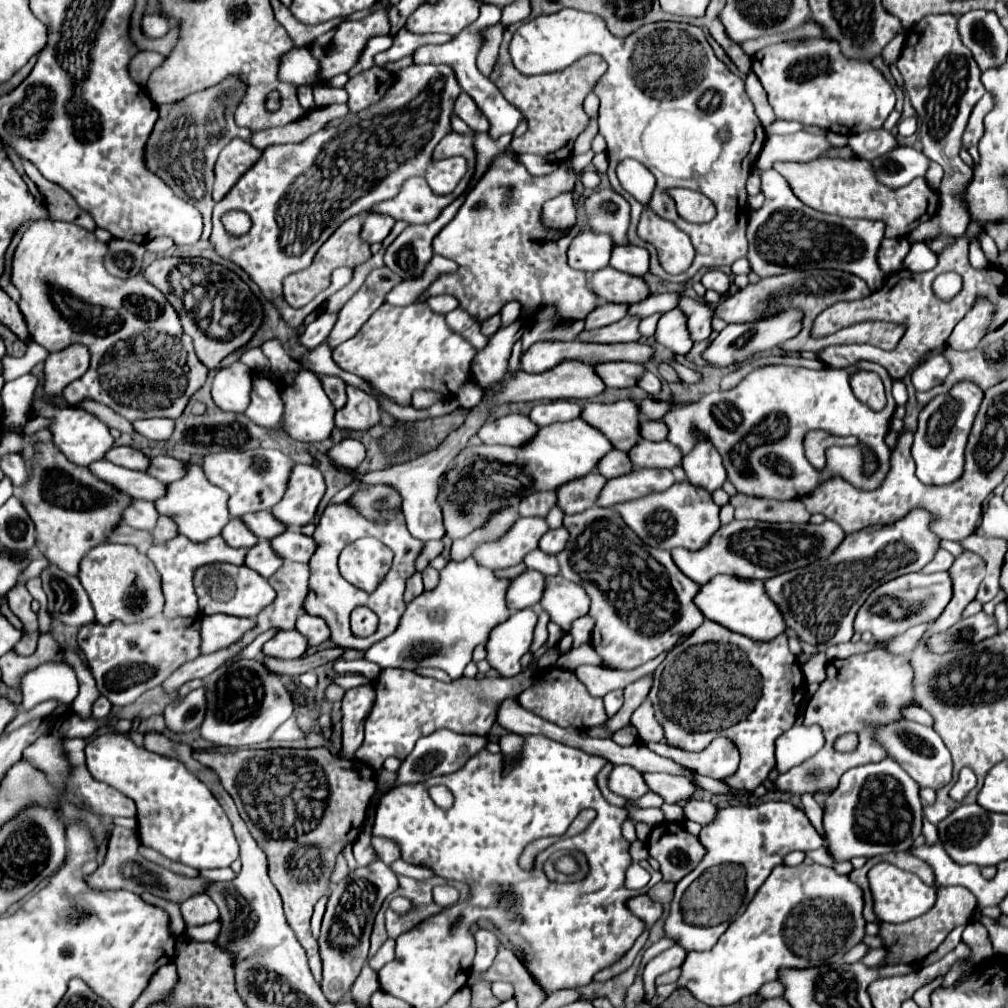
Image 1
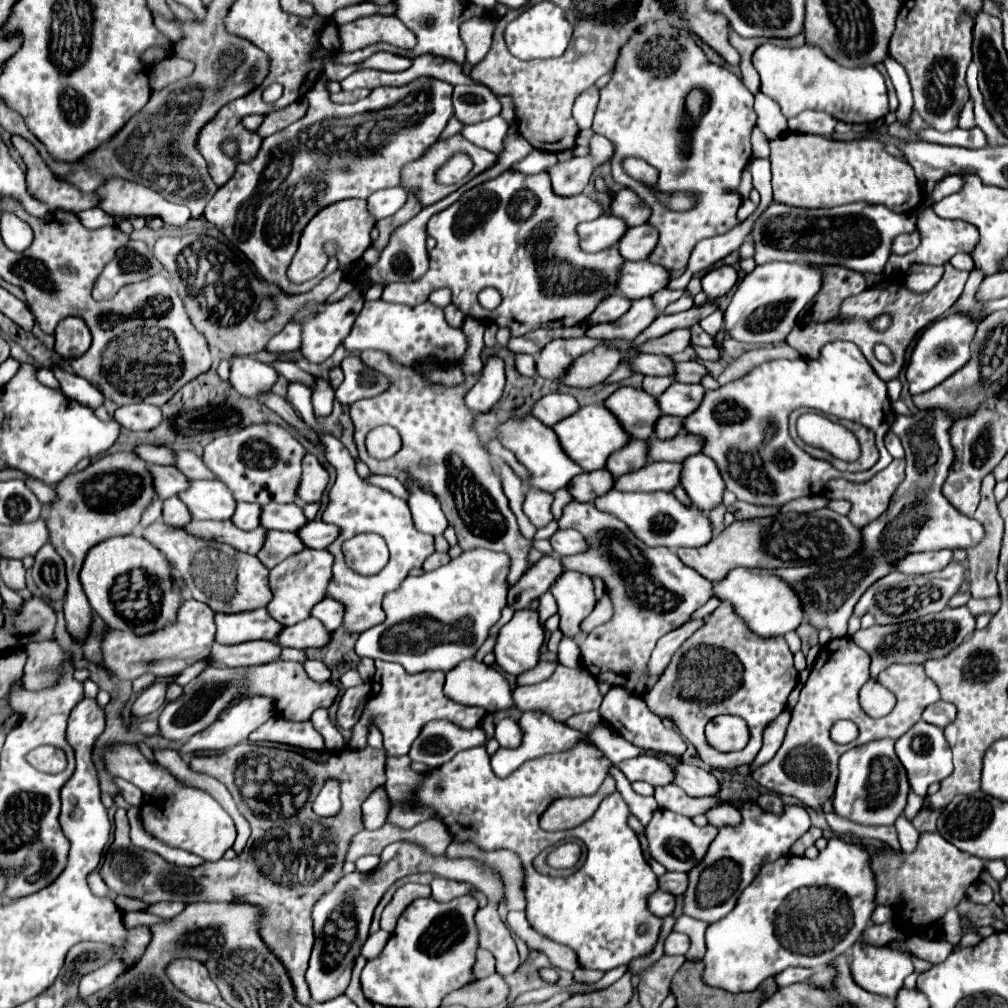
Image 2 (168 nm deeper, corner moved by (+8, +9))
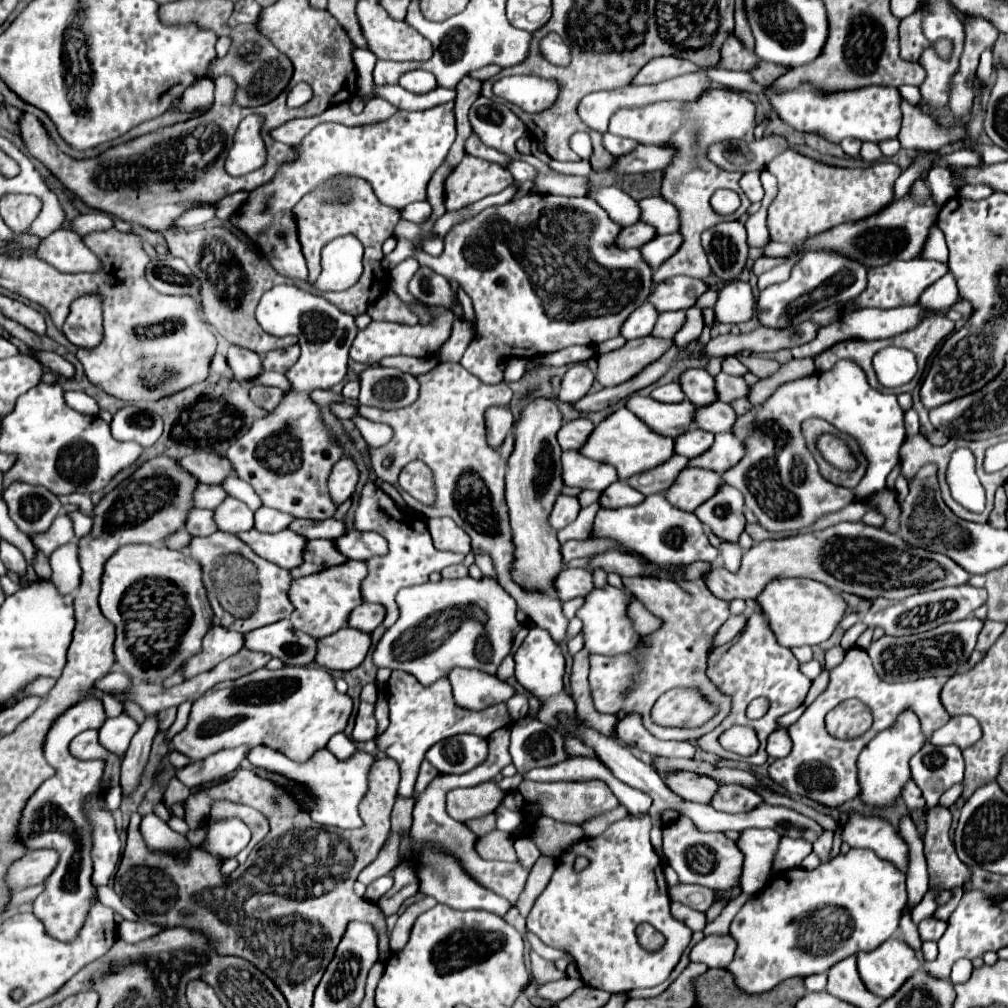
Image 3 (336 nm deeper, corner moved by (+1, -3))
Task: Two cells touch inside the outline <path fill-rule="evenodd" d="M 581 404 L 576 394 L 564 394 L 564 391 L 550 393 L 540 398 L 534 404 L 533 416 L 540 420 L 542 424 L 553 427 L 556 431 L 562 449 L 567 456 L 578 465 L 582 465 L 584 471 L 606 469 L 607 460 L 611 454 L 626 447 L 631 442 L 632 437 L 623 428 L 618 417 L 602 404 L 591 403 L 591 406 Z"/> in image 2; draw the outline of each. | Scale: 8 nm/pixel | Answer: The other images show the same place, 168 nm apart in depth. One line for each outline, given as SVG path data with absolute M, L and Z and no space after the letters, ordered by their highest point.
M564 391L550 393L540 398L538 403L534 404L533 416L540 420L542 424L553 427L558 422L575 414L582 407L576 394L564 394Z
M591 403L591 406L582 407L572 416L558 422L553 426L556 431L562 449L566 451L567 456L578 465L582 465L584 471L593 472L593 470L606 469L607 460L611 454L626 447L631 442L632 437L626 429L623 428L618 417L602 404Z

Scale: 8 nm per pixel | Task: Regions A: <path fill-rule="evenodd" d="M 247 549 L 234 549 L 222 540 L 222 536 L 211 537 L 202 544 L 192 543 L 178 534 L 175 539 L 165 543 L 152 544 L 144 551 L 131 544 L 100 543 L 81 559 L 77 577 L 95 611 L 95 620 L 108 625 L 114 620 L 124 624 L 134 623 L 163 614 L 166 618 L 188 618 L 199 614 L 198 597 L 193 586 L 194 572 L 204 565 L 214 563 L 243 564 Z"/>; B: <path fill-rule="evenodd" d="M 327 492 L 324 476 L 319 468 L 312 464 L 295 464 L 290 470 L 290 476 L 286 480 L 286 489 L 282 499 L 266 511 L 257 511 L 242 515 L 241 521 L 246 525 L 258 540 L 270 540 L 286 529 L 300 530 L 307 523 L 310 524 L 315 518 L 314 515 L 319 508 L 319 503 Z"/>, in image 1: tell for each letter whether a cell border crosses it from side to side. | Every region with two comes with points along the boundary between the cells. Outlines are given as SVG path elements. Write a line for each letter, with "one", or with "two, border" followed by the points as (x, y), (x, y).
A: two, border (145, 551), (144, 553), (160, 578), (160, 589), (164, 600), (163, 613)
B: two, border (269, 510), (277, 520), (287, 528)

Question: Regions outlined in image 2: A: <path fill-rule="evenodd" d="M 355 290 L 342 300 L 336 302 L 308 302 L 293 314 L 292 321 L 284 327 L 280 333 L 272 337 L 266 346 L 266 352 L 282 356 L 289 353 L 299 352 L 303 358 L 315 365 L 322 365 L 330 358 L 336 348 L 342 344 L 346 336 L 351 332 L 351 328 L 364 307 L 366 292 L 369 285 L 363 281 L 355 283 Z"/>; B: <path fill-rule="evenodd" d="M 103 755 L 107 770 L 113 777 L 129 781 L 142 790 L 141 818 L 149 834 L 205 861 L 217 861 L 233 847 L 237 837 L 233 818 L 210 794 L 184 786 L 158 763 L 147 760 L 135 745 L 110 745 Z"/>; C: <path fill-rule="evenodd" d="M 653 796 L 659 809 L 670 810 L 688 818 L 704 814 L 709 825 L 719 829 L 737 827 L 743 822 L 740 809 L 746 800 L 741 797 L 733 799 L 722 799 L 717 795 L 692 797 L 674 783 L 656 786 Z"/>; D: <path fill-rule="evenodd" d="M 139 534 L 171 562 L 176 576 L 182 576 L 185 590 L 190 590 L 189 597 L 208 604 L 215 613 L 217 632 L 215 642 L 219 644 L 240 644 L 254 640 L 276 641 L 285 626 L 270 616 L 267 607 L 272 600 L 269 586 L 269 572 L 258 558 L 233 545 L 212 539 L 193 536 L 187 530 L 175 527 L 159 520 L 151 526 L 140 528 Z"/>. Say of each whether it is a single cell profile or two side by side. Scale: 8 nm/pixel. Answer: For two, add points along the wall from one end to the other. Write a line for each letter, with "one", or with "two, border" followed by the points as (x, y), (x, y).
A: two, border (291, 321), (300, 326), (298, 351)
B: one
C: two, border (739, 809), (729, 803), (721, 802), (712, 807), (705, 815)
D: two, border (266, 607), (258, 607), (235, 613), (215, 613)

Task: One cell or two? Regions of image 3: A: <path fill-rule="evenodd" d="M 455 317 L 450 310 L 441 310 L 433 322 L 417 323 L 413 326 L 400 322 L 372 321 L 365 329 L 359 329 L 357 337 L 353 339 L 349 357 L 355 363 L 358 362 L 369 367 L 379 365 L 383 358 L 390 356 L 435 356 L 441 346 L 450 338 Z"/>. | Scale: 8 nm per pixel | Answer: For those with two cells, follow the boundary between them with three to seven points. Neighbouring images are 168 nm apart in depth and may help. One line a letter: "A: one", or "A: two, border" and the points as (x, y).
A: one

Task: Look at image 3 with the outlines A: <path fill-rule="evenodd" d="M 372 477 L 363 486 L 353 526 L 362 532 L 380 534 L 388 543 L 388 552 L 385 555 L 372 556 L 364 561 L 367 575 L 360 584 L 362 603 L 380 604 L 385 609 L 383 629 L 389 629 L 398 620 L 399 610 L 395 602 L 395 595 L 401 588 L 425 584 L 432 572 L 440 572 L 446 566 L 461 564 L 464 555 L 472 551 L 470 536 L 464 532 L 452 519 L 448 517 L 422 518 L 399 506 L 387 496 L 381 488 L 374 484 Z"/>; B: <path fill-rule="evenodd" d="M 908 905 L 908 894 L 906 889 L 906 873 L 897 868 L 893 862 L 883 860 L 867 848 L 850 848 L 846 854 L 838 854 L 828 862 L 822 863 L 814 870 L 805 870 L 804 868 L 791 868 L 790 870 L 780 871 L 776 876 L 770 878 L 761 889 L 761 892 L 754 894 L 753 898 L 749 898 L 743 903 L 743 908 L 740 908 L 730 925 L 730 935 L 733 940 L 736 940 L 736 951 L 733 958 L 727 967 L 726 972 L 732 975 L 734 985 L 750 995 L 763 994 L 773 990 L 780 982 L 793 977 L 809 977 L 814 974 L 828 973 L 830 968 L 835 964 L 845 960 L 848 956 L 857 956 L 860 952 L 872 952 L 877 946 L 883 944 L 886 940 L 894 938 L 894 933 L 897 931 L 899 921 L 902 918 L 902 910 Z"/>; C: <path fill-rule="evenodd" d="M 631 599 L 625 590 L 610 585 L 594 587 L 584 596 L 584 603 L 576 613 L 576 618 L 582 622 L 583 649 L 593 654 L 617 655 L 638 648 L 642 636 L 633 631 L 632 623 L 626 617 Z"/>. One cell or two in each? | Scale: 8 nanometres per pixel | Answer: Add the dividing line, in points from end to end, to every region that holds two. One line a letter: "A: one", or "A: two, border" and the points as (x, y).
A: two, border (425, 518), (425, 524), (432, 543), (436, 547), (463, 555)
B: one
C: one

